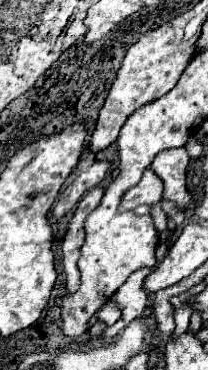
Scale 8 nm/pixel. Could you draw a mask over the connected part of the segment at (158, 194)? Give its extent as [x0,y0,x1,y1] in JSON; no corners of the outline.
[121,169,163,211]

